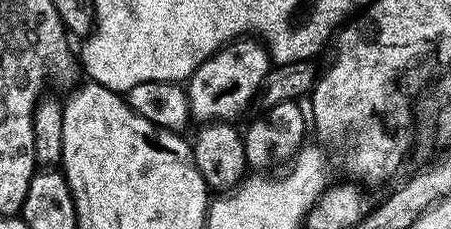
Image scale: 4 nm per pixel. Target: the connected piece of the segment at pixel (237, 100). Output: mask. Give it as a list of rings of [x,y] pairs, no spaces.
[[[239,39],[209,57],[185,82],[190,116],[195,122],[233,122],[257,98],[264,75],[272,68],[270,54],[258,39]]]

